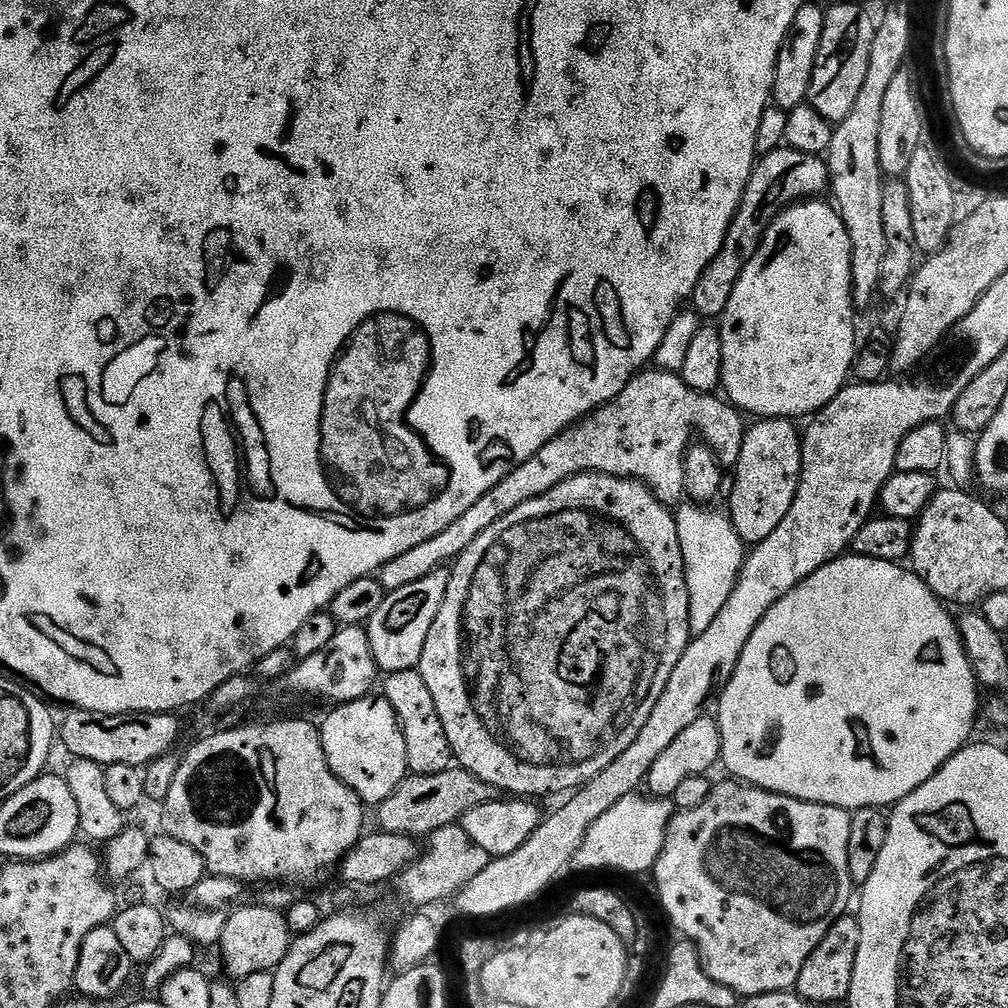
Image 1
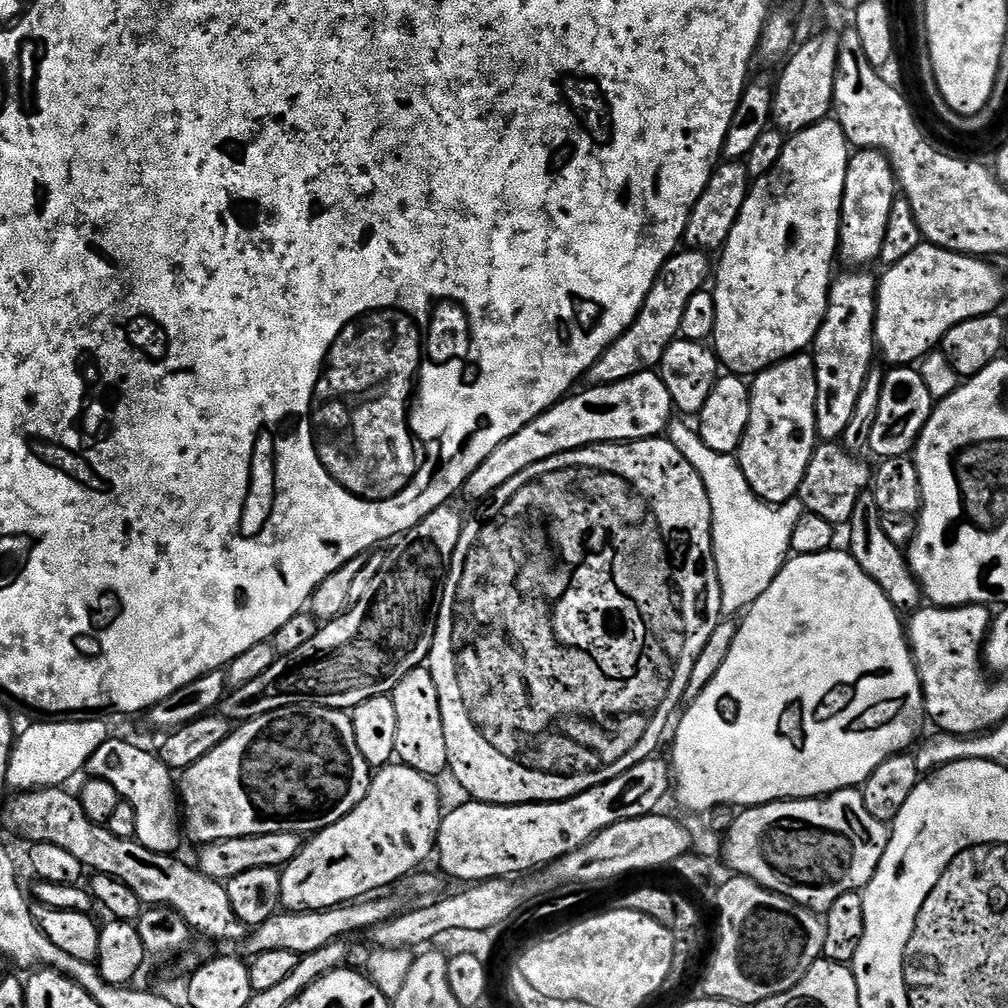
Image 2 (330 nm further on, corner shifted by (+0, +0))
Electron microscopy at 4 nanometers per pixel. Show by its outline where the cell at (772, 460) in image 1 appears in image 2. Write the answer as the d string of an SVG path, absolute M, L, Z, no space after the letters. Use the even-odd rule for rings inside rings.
M808 354L780 360L751 377L750 389L750 416L738 449L742 474L758 499L784 504L799 493L818 443L816 361Z

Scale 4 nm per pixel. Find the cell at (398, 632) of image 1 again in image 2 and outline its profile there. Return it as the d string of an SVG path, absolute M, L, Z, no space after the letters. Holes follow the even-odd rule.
M655 371L640 372L622 382L598 384L585 389L585 392L577 391L565 396L553 408L534 418L534 422L522 426L514 438L506 438L506 442L497 446L487 456L486 462L470 474L462 489L463 495L468 495L472 500L487 501L495 496L499 488L506 486L510 478L522 474L522 470L538 462L546 462L546 458L589 448L591 444L650 440L659 437L674 419L670 390L666 390L666 382L662 382Z

